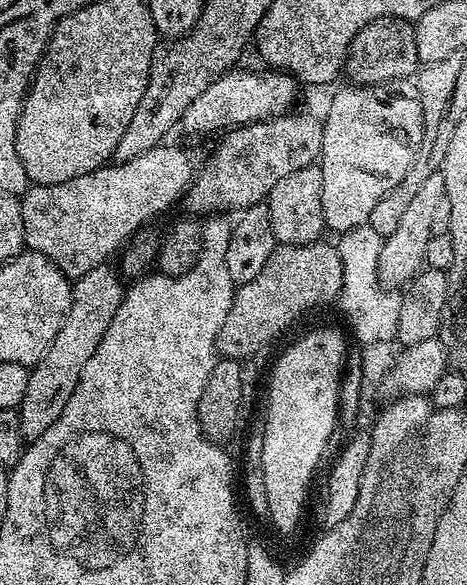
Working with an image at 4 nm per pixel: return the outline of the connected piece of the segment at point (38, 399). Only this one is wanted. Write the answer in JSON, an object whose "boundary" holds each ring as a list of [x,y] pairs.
{"boundary":[[[102,265],[83,273],[73,283],[71,293],[71,309],[63,321],[63,329],[55,333],[55,341],[51,341],[51,349],[38,362],[34,363],[27,381],[27,393],[23,393],[23,401],[19,408],[21,416],[21,432],[26,440],[39,438],[63,413],[67,401],[71,401],[71,393],[75,393],[75,385],[79,385],[83,365],[91,361],[91,353],[99,349],[99,341],[103,341],[103,333],[107,333],[107,325],[115,317],[121,300],[127,290],[122,276],[109,265]]]}

